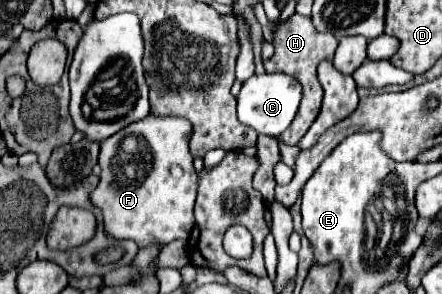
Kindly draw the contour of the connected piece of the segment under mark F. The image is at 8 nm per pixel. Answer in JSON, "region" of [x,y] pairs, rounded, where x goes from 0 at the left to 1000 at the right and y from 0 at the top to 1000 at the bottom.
{"region":[[[337,388],[229,483],[229,619],[206,653],[206,680],[233,714],[247,803],[296,810],[314,844],[428,810],[450,619],[428,476],[432,422],[419,401]]]}

